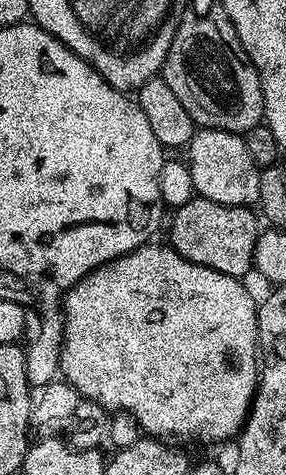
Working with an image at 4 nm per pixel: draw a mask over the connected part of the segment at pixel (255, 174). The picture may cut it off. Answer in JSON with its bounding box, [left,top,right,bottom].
[187,127,261,206]

